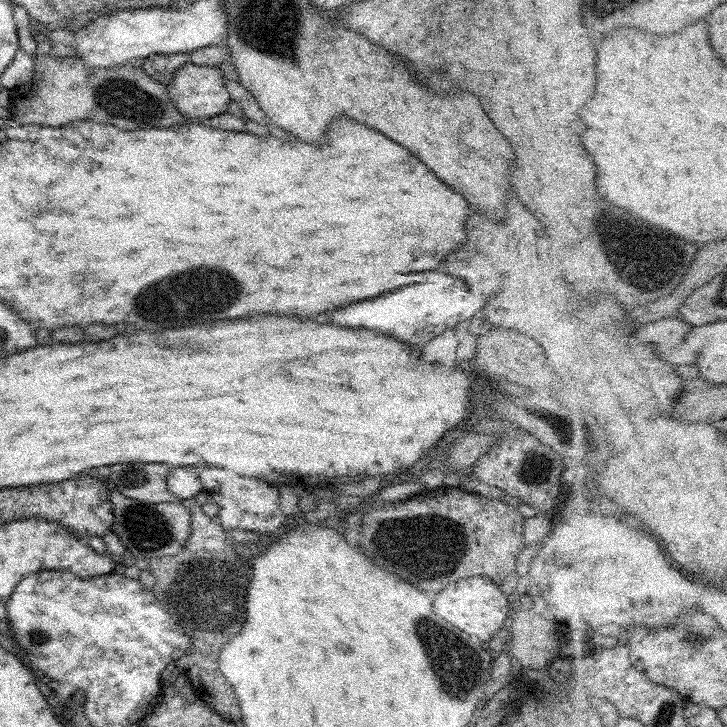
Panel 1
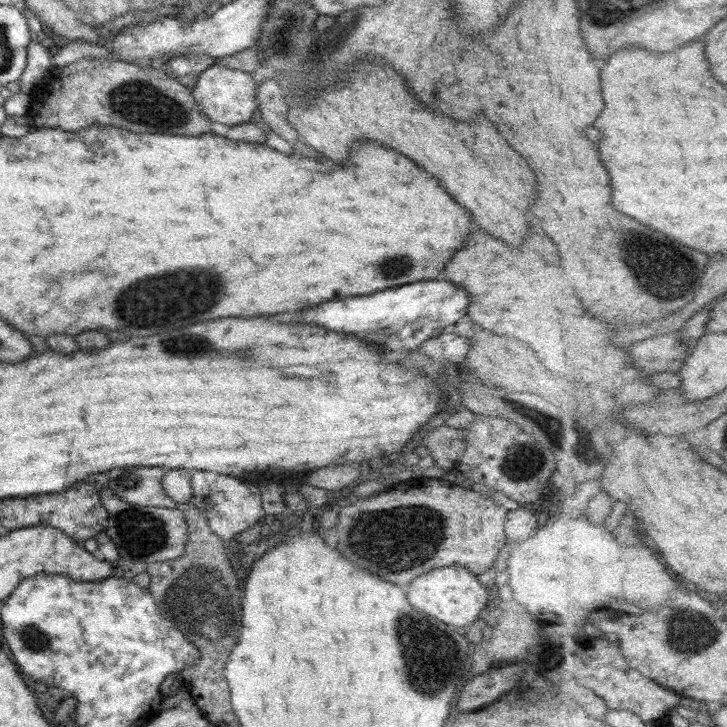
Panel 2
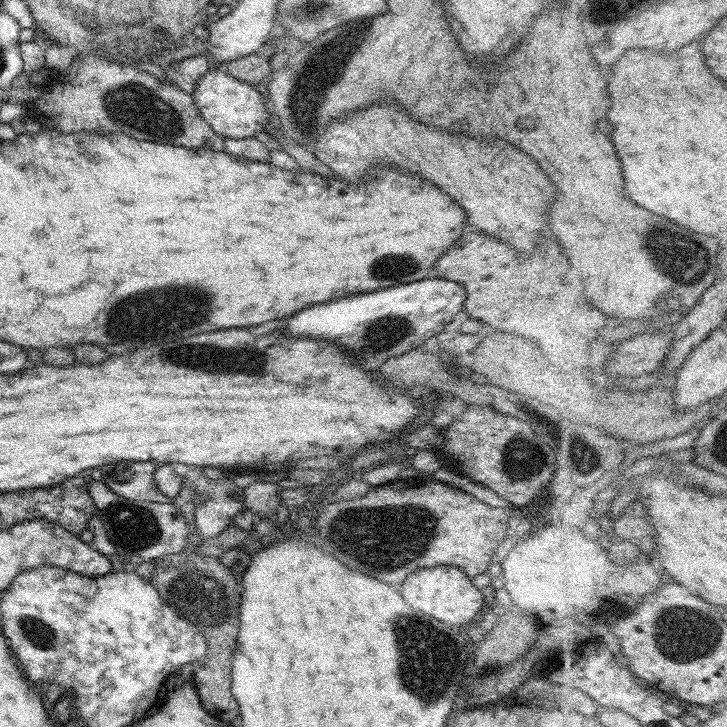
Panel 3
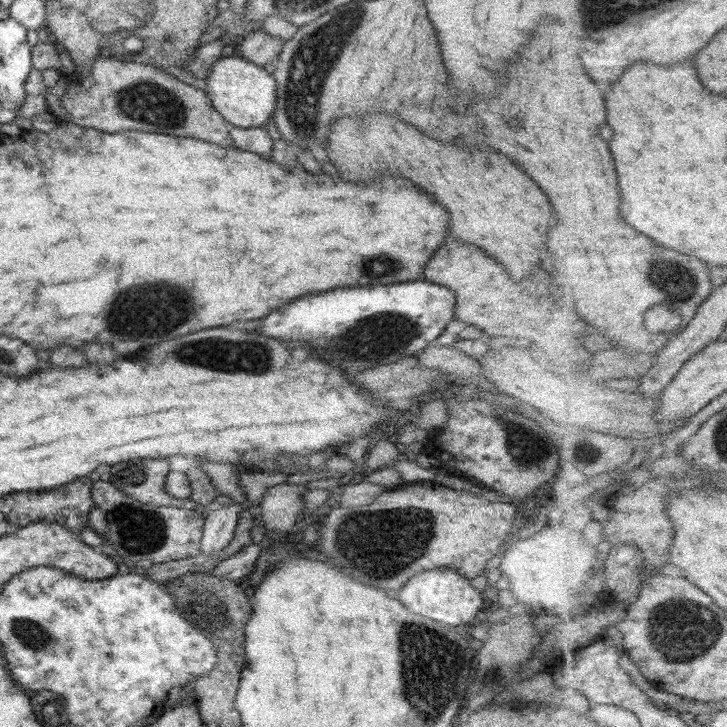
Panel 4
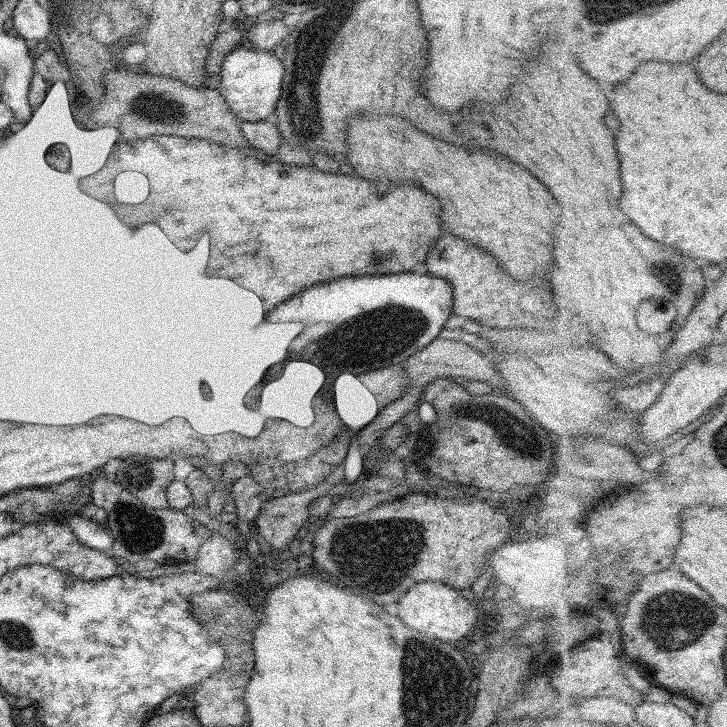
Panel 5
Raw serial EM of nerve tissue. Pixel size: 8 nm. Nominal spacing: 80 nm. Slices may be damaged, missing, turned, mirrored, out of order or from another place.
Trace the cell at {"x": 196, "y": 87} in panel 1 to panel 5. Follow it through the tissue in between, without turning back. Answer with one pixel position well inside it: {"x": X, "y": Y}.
{"x": 251, "y": 80}

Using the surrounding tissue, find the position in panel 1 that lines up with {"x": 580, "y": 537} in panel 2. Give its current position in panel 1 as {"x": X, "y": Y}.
{"x": 591, "y": 538}

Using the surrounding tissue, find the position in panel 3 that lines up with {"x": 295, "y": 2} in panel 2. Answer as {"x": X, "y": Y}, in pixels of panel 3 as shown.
{"x": 291, "y": 18}

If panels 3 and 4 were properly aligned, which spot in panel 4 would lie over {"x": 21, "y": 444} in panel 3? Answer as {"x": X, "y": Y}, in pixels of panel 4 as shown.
{"x": 29, "y": 446}

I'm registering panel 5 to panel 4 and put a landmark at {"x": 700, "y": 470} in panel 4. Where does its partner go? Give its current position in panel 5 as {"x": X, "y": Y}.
{"x": 699, "y": 479}

